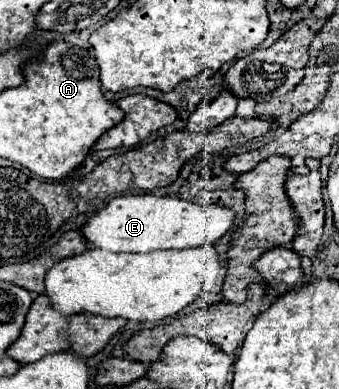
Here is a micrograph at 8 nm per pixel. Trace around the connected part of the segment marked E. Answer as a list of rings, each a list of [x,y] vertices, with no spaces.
[[[124,194],[112,198],[100,212],[80,228],[84,240],[108,252],[152,252],[170,248],[194,248],[216,244],[234,224],[234,212],[228,206],[200,206],[170,196]]]

